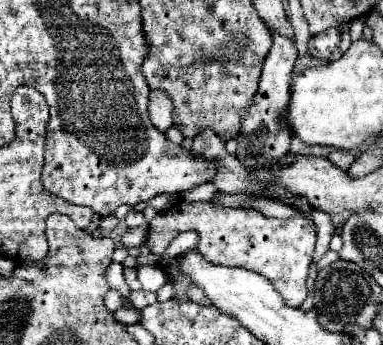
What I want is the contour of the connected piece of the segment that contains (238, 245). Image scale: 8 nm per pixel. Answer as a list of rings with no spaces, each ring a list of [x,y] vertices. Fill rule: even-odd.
[[[179,201],[149,221],[147,245],[163,255],[167,245],[183,231],[197,231],[197,251],[211,263],[237,265],[267,277],[283,295],[289,307],[301,307],[307,297],[307,277],[316,245],[316,228],[306,217],[289,219],[265,217],[254,209],[217,208],[212,202]]]

